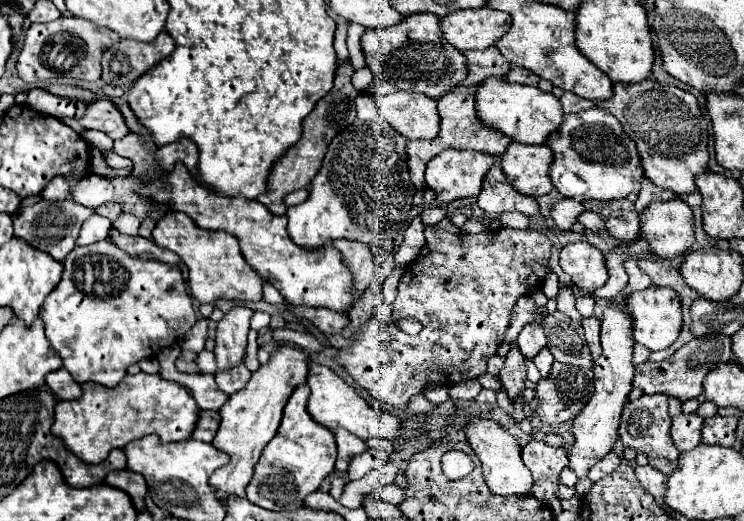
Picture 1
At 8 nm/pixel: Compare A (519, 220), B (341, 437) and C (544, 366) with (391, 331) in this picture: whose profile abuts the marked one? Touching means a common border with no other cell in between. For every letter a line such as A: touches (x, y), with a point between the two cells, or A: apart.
A: touches (515, 228)
B: apart
C: apart

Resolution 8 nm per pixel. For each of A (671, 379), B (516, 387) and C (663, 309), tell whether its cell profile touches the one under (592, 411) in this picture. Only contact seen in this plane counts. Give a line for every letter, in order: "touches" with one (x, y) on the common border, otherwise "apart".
A: touches (632, 377)
B: apart
C: touches (630, 320)

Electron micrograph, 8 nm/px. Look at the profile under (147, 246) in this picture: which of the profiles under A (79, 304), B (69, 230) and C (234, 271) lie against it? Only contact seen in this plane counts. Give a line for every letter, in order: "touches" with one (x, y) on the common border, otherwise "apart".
A: touches (140, 257)
B: apart
C: touches (167, 249)

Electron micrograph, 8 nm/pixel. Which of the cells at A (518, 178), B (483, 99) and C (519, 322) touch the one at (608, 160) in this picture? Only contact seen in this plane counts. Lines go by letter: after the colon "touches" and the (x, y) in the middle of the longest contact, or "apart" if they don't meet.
A: touches (549, 164)
B: touches (554, 128)
C: apart

